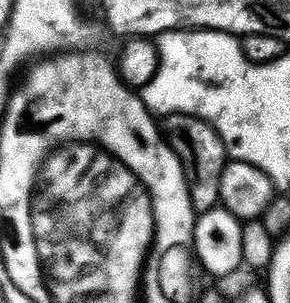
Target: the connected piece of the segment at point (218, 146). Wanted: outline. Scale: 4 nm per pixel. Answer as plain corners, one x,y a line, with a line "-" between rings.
175,113
163,120
162,134
168,143
168,148
178,157
182,165
193,209
197,213
213,211
220,203
222,173
230,162
222,137
209,123
202,121
198,116

